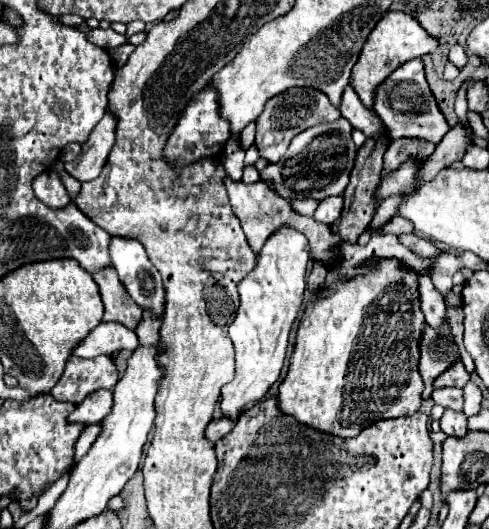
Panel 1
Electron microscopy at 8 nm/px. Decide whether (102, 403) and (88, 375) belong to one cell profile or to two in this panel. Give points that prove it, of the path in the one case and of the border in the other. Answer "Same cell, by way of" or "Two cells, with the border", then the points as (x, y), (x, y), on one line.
Two cells, with the border (77, 405), (80, 404), (80, 402), (84, 401), (85, 395), (90, 395), (97, 389), (113, 389)

